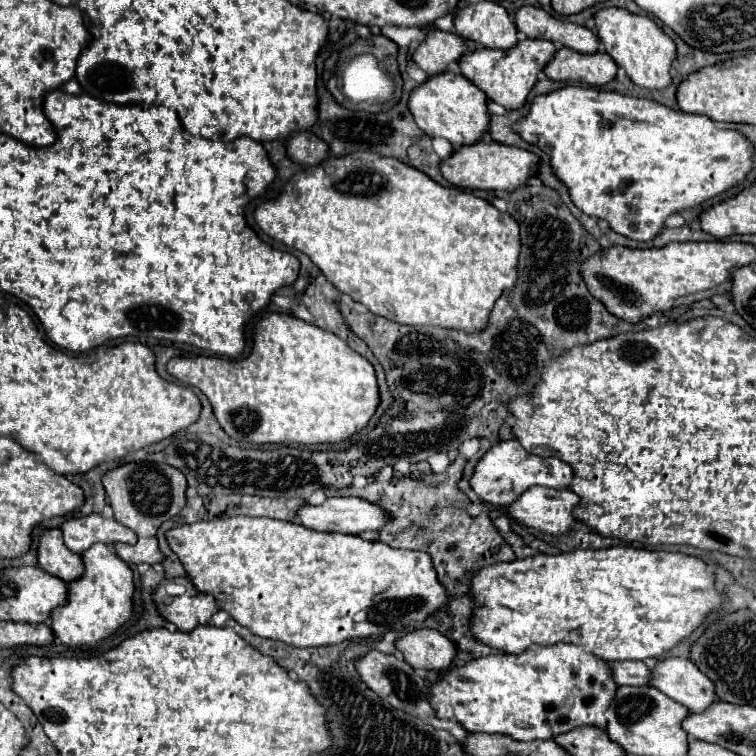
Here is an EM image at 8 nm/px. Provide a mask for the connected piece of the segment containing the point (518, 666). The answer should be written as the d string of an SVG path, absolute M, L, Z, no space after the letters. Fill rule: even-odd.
M559 642L555 646L533 646L523 654L493 654L471 660L465 666L457 666L431 686L431 700L437 718L455 718L469 732L507 734L517 740L547 740L581 726L605 728L615 690L617 684L613 680L613 668L607 660L585 652L583 646Z

